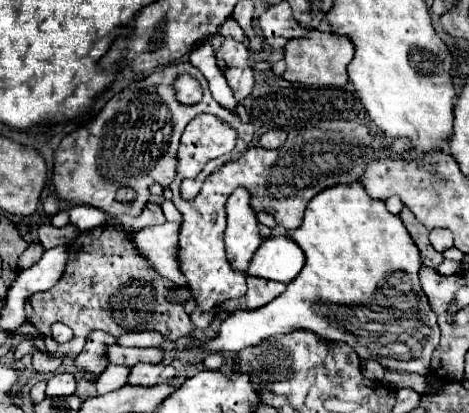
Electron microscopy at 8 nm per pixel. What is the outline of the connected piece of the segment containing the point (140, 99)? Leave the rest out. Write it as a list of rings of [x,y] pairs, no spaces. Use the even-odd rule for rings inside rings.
[[[181,61],[159,69],[143,81],[131,83],[125,91],[109,99],[95,119],[87,121],[83,127],[75,129],[73,133],[61,139],[53,163],[53,185],[55,197],[59,201],[59,211],[67,211],[75,205],[89,205],[103,209],[107,215],[127,213],[137,217],[141,209],[147,205],[149,185],[159,183],[161,187],[167,187],[173,181],[177,171],[177,149],[181,133],[185,125],[201,113],[211,113],[229,127],[233,127],[237,133],[237,145],[231,155],[223,155],[217,161],[211,161],[209,169],[203,169],[203,173],[195,181],[183,181],[183,199],[193,199],[199,193],[205,177],[213,169],[221,167],[223,163],[247,149],[247,145],[253,139],[253,125],[243,123],[237,115],[229,115],[227,111],[223,111],[219,103],[211,97],[207,81],[199,73],[199,69],[195,69],[187,61]],[[185,71],[191,73],[203,87],[205,97],[199,105],[181,105],[173,97],[175,77]],[[119,183],[131,183],[131,187],[135,189],[133,205],[123,205],[115,201],[115,189],[119,189]]]

